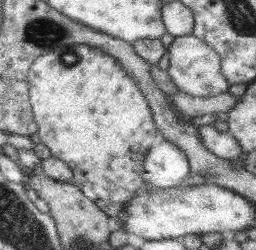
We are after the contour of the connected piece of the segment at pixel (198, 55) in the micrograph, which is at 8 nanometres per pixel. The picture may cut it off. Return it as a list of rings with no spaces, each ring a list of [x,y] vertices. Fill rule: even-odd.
[[[191,34],[175,37],[168,51],[169,67],[166,73],[179,91],[201,98],[228,92],[230,85],[221,70],[221,57],[214,48],[211,48],[211,45]]]

